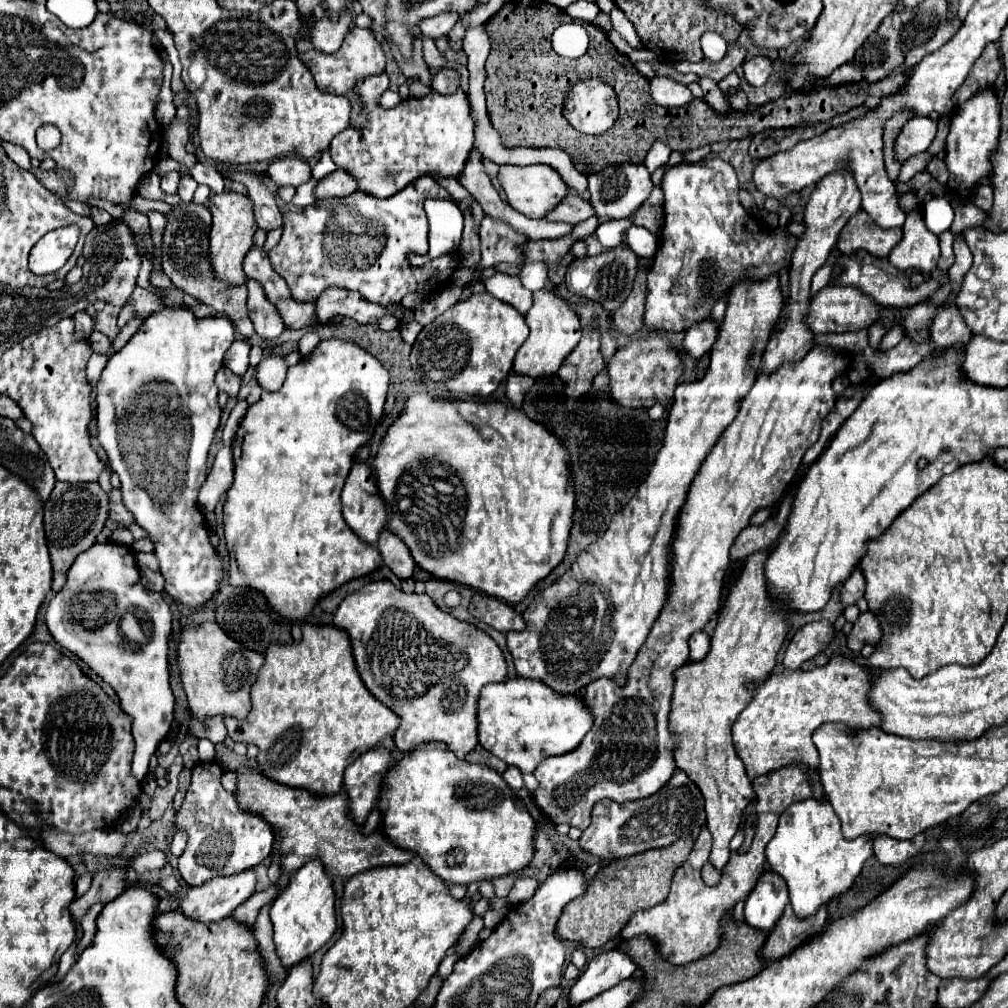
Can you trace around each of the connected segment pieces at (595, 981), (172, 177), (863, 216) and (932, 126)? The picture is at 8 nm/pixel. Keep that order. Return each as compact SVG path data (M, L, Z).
M618 949L596 955L586 965L584 973L580 973L576 983L570 987L568 1005L578 1007L580 1003L596 997L598 993L632 977L634 971L634 961L630 961L630 957L626 957L624 953L618 953Z
M170 171L170 173L166 173L166 175L162 177L162 189L164 189L166 193L176 193L178 185L180 185L180 175L178 175L176 171Z
M860 209L842 229L838 239L838 249L842 255L856 255L858 251L866 251L872 257L888 257L894 245L902 239L902 227L882 229L874 223L874 219Z
M912 117L898 133L894 153L900 163L906 163L912 155L926 151L938 131L938 123L930 117Z

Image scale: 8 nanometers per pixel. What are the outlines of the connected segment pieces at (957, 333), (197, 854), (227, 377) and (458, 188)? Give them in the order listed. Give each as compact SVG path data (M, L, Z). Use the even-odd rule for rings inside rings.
M948 305L938 311L930 333L932 343L948 349L948 347L966 345L970 343L972 337L974 337L972 331L966 327L962 317L958 317L958 309L954 305Z
M198 763L192 769L192 783L184 803L174 817L174 827L188 833L188 843L178 859L178 871L188 885L202 885L216 875L234 875L260 865L274 845L274 833L266 821L238 813L234 797L220 783L222 767L216 763Z
M226 367L220 369L220 379L216 379L216 385L220 391L228 393L230 397L236 397L240 391L240 375L234 375Z
M435 175L433 177L436 181L440 181L440 185L444 187L454 199L458 199L462 201L463 199L468 199L470 203L474 203L476 200L460 183L458 183L457 179L455 178L443 178L439 175Z

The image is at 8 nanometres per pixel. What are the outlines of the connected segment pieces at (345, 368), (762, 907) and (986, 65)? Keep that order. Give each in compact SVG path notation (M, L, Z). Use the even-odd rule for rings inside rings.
M324 339L318 343L318 347L302 359L298 365L288 369L286 381L280 391L276 393L262 393L262 399L248 407L244 421L240 423L240 429L236 433L236 439L232 443L232 453L234 453L234 481L226 493L226 503L224 503L224 537L226 537L226 547L230 555L230 575L228 583L232 587L252 587L260 591L266 597L268 607L280 615L280 619L288 623L302 623L314 609L316 601L334 589L342 587L350 579L364 577L378 569L382 565L380 551L374 545L368 545L360 537L354 535L352 529L348 529L344 517L342 517L342 505L340 505L340 491L344 485L344 479L348 477L348 471L352 469L354 461L352 455L358 447L364 447L370 443L374 429L382 417L382 409L386 403L386 393L388 393L388 383L390 383L390 373L380 365L378 359L374 359L368 351L354 343L346 343L340 339Z
M766 871L744 901L744 921L758 931L770 933L788 905L788 889L782 877Z
M992 43L992 45L986 45L982 57L978 57L974 69L970 69L966 81L958 87L956 103L960 105L966 99L970 99L978 89L994 85L998 73L1000 73L1000 59L998 59L998 49Z

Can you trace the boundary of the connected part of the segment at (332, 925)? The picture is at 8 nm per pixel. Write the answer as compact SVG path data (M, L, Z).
M318 859L306 863L292 875L288 887L276 897L270 907L270 921L274 927L276 955L286 969L308 959L312 953L316 953L318 949L322 949L322 945L328 943L328 939L336 931L334 889Z

